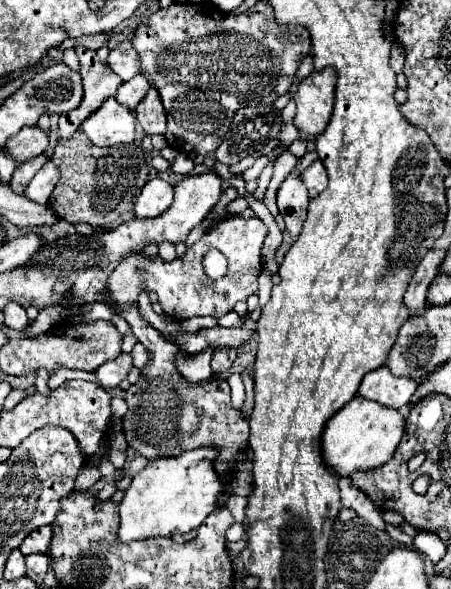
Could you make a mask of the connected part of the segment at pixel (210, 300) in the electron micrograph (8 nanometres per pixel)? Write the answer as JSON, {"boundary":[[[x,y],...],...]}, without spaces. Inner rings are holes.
{"boundary":[[[232,215],[228,219],[214,223],[200,241],[188,247],[182,259],[176,259],[172,263],[164,263],[160,261],[160,257],[150,261],[142,253],[130,253],[110,275],[110,283],[108,283],[110,295],[116,301],[120,301],[120,305],[132,305],[140,295],[140,285],[144,283],[148,291],[156,291],[164,313],[178,321],[186,321],[196,315],[210,315],[218,319],[228,311],[232,311],[238,301],[246,301],[250,295],[258,293],[262,243],[266,235],[268,235],[268,229],[262,223],[262,219],[258,217],[242,219]],[[208,249],[218,249],[228,257],[228,275],[218,281],[212,281],[204,273],[202,257],[206,255]]]}

